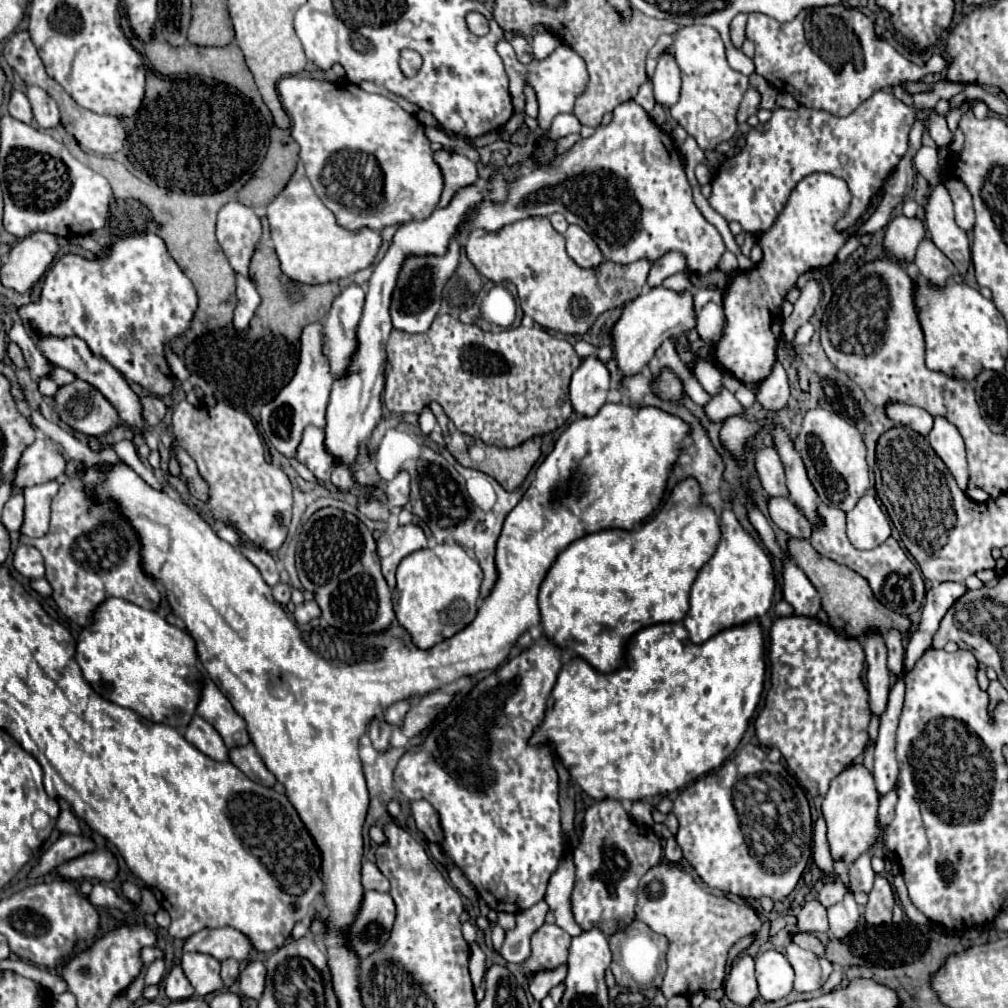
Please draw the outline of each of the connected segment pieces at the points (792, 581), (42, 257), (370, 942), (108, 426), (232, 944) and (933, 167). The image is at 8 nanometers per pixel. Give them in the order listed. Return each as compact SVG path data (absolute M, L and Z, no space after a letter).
M783 557L783 597L789 601L797 615L815 617L821 609L819 595L809 577L787 557Z
M51 233L25 237L11 249L5 265L1 265L1 283L19 293L29 291L45 275L57 251L57 237Z
M365 891L361 911L349 931L349 947L359 957L379 951L391 935L395 911L395 901L389 893Z
M81 379L59 387L55 393L55 413L73 431L85 435L103 435L119 425L111 403Z
M233 927L223 929L203 929L187 939L185 951L199 951L213 955L215 959L237 959L245 961L253 949L251 941Z
M921 147L913 159L915 169L929 181L935 183L935 175L939 175L941 179L941 171L939 171L939 163L937 163L937 149L933 147Z

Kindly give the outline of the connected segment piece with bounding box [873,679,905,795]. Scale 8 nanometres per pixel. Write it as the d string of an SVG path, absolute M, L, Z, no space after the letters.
M897 679L897 683L891 687L887 709L881 715L879 737L877 737L877 745L875 745L875 753L873 753L873 757L875 757L873 777L875 777L879 795L889 793L895 787L897 775L899 775L899 767L897 767L897 759L895 759L895 731L897 731L899 711L903 707L903 695L905 695L903 679Z

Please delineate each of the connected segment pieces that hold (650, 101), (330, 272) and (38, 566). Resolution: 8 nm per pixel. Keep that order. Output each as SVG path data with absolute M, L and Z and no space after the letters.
M647 81L647 83L643 83L643 85L641 85L641 89L639 89L637 97L635 97L635 103L639 103L647 113L651 113L651 111L653 111L653 107L655 107L655 97L653 97L651 81Z
M299 161L287 187L267 207L267 219L271 225L271 239L275 243L277 257L283 273L299 283L319 285L349 277L375 261L381 247L381 235L373 229L349 231L337 225L335 215L323 205L313 191L305 169Z
M27 545L17 547L13 565L21 575L25 575L29 579L45 577L45 563L43 563L43 557L39 555L39 551L35 551L35 547L27 547Z

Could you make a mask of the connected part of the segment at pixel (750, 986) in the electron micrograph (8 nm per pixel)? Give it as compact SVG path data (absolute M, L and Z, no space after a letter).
M743 953L743 957L733 965L727 981L725 995L739 1007L749 1007L757 997L757 981L755 981L755 961Z

